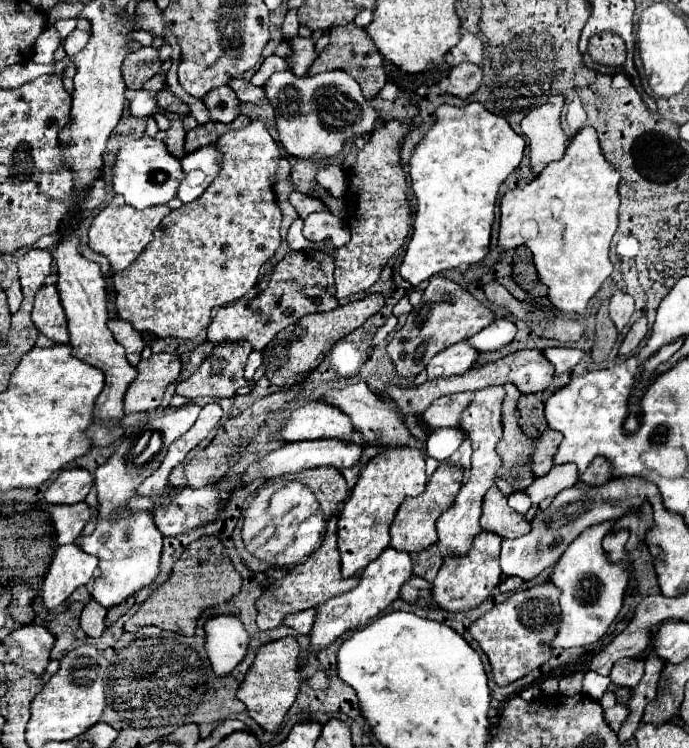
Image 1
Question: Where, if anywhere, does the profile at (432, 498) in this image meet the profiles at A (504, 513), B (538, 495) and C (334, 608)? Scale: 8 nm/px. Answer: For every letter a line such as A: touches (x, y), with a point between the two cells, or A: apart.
A: apart
B: apart
C: touches (399, 550)

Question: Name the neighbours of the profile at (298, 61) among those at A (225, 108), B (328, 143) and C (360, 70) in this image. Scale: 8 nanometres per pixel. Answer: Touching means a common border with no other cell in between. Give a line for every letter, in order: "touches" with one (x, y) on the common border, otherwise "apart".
A: apart
B: touches (295, 74)
C: touches (310, 65)

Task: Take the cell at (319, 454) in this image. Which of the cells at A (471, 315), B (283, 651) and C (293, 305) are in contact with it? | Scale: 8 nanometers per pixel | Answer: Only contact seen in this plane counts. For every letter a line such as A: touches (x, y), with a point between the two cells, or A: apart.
A: apart
B: apart
C: apart

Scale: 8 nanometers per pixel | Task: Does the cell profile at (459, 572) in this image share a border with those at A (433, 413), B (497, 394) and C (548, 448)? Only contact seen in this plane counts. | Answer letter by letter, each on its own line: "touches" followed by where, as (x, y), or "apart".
A: apart
B: touches (468, 549)
C: apart

